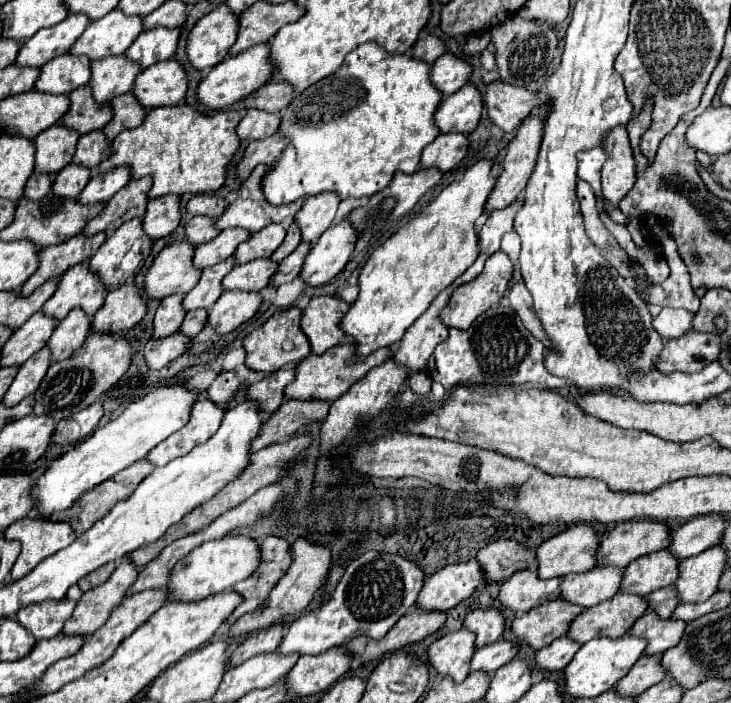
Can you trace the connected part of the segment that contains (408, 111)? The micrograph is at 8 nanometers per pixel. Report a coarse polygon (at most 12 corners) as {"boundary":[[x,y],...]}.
{"boundary":[[354,48],[296,94],[274,206],[416,172],[442,94],[426,62]]}

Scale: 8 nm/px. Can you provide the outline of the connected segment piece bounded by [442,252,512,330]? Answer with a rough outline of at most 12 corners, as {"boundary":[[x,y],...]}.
{"boundary":[[504,252],[482,274],[450,294],[442,322],[460,330],[508,288],[512,262]]}

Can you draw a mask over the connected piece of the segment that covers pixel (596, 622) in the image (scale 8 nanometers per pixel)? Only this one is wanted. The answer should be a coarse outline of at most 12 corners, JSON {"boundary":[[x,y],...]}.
{"boundary":[[618,592],[578,614],[578,644],[620,638],[644,612],[642,596]]}

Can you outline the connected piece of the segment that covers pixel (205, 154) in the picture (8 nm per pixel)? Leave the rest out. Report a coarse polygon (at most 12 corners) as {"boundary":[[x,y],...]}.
{"boundary":[[154,108],[110,142],[104,174],[152,176],[148,198],[216,192],[236,110]]}

